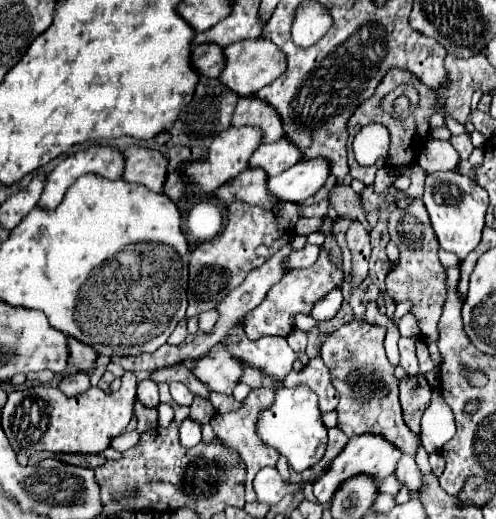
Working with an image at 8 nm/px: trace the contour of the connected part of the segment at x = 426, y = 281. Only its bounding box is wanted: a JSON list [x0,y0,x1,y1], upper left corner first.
[385,200,447,340]

